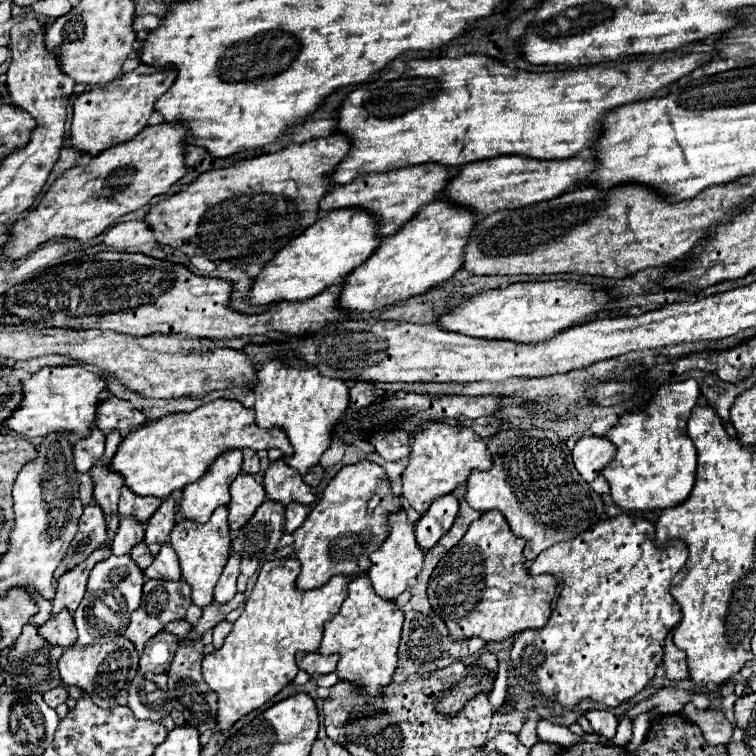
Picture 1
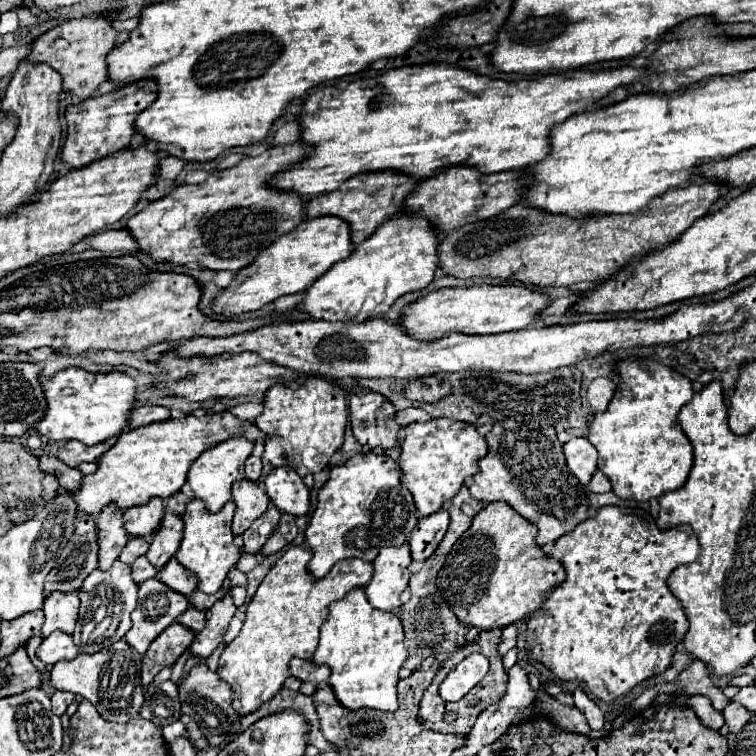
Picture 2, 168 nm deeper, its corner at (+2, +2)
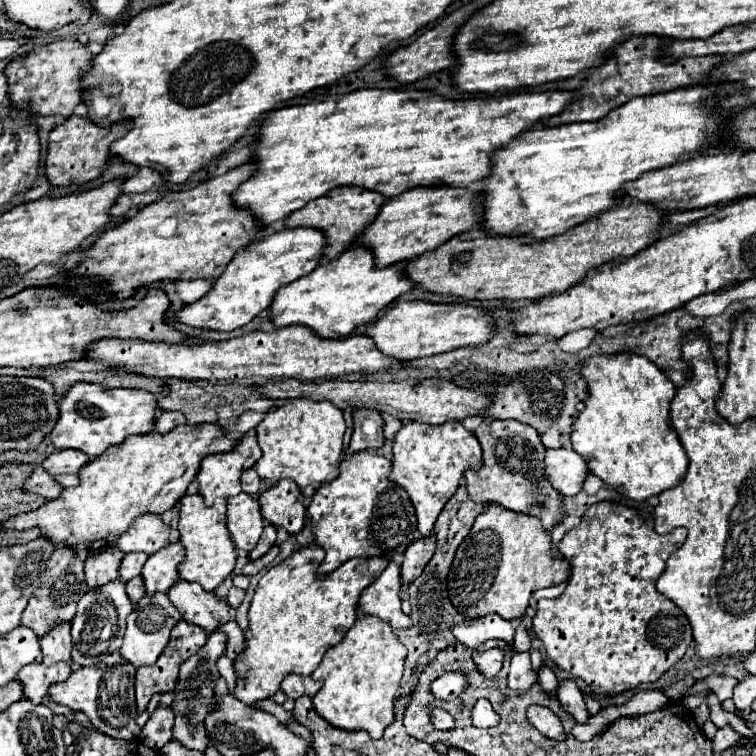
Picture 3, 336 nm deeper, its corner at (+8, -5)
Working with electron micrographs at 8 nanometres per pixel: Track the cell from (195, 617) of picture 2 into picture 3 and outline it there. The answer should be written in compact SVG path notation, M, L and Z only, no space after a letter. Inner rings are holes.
M230 621L224 627L220 627L220 631L224 631L228 635L228 651L226 651L226 655L232 661L236 661L236 657L244 649L244 633L242 633L242 629L238 627L236 621Z

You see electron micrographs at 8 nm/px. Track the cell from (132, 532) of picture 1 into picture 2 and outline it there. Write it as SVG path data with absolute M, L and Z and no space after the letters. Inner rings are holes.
M132 536L132 538L128 540L128 544L122 548L120 560L122 560L124 564L132 564L138 556L142 556L142 554L146 554L146 552L148 552L148 540L146 540L146 538L140 538L140 536Z

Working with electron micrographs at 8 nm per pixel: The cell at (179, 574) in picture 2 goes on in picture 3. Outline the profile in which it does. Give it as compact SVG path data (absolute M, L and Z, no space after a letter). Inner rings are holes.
M178 581L178 585L170 589L168 597L174 601L186 621L200 625L208 633L214 633L220 625L234 619L228 601L216 597L216 593L204 591L198 583Z

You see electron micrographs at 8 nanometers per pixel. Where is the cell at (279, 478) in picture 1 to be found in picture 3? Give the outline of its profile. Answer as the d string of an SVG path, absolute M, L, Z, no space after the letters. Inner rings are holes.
M290 479L278 481L272 489L262 493L258 497L258 501L260 501L262 517L270 525L282 527L288 533L302 531L306 505L304 505L304 497L302 497L300 487L296 487L294 481L290 481Z

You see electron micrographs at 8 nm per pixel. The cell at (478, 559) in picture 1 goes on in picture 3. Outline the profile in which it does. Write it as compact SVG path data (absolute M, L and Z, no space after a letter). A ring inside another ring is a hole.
M492 503L476 517L464 545L456 551L448 577L448 595L458 611L470 619L498 613L502 619L512 621L524 617L534 591L564 583L568 573L570 563L552 553L550 533L538 517Z

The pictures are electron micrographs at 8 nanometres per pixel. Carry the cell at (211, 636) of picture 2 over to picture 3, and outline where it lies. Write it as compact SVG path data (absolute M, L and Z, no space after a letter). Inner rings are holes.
M210 633L206 645L188 661L184 661L180 665L180 677L174 689L174 703L170 705L174 711L174 739L186 747L186 749L196 749L200 753L206 751L206 747L210 745L208 739L208 731L204 727L204 719L208 717L208 713L212 711L214 703L214 681L218 681L220 673L216 667L218 657L222 657L226 653L226 633Z

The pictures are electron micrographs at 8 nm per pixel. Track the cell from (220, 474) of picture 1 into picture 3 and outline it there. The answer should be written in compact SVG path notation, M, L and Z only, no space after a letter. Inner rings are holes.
M248 431L232 451L220 455L208 455L198 471L200 495L206 505L212 505L218 497L238 495L242 471L254 467L260 459L260 447L256 441L256 431Z

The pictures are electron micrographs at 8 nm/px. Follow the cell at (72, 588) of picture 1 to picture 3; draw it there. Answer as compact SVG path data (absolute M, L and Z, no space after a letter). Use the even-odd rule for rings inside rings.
M56 625L46 637L40 639L40 649L42 649L42 655L44 655L44 659L42 659L44 665L54 665L54 663L60 663L60 661L72 665L70 625Z

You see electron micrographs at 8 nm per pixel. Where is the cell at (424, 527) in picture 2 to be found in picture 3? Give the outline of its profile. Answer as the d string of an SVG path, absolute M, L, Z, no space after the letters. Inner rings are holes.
M424 537L410 545L410 549L406 549L404 553L406 559L400 565L400 577L404 583L412 583L424 571L426 563L434 555L434 547L436 547L434 537Z

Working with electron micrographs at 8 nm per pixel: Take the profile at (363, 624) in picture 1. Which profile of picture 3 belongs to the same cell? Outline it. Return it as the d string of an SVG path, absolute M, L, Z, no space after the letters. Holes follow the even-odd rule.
M358 615L342 643L326 651L320 667L312 673L324 687L312 697L316 713L330 725L344 731L366 731L380 739L384 729L394 721L394 701L404 673L406 649L396 633L382 619Z

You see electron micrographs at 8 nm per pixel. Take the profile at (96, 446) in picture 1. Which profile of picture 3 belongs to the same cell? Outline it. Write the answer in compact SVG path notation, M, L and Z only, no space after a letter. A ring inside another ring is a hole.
M62 449L54 451L52 455L46 457L42 463L42 469L48 471L50 475L60 475L60 473L78 473L84 465L88 463L88 455L76 449Z

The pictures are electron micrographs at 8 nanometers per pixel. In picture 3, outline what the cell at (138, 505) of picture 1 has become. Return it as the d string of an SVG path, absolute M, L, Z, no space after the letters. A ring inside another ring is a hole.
M142 515L132 521L132 525L120 535L118 547L124 553L144 551L146 555L152 555L170 543L168 535L170 529L162 523L158 515Z

